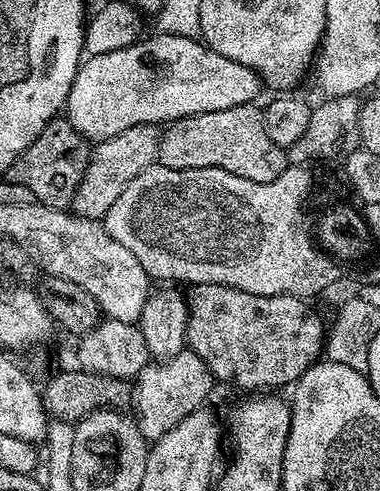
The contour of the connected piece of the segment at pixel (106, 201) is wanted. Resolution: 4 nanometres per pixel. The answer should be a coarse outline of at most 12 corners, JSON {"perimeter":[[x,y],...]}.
{"perimeter":[[152,124],[94,143],[74,216],[101,220],[157,159]]}

